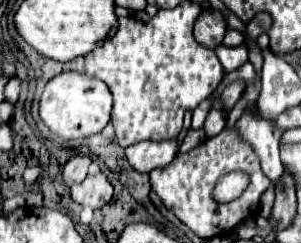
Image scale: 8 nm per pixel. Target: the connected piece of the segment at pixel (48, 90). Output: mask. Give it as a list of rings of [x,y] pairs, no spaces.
[[[70,71],[70,73],[60,73],[46,83],[38,113],[44,125],[54,135],[66,141],[72,141],[72,139],[84,139],[102,131],[110,121],[110,109],[112,109],[112,95],[104,85],[104,81],[90,79],[86,75],[80,75],[78,71]]]

